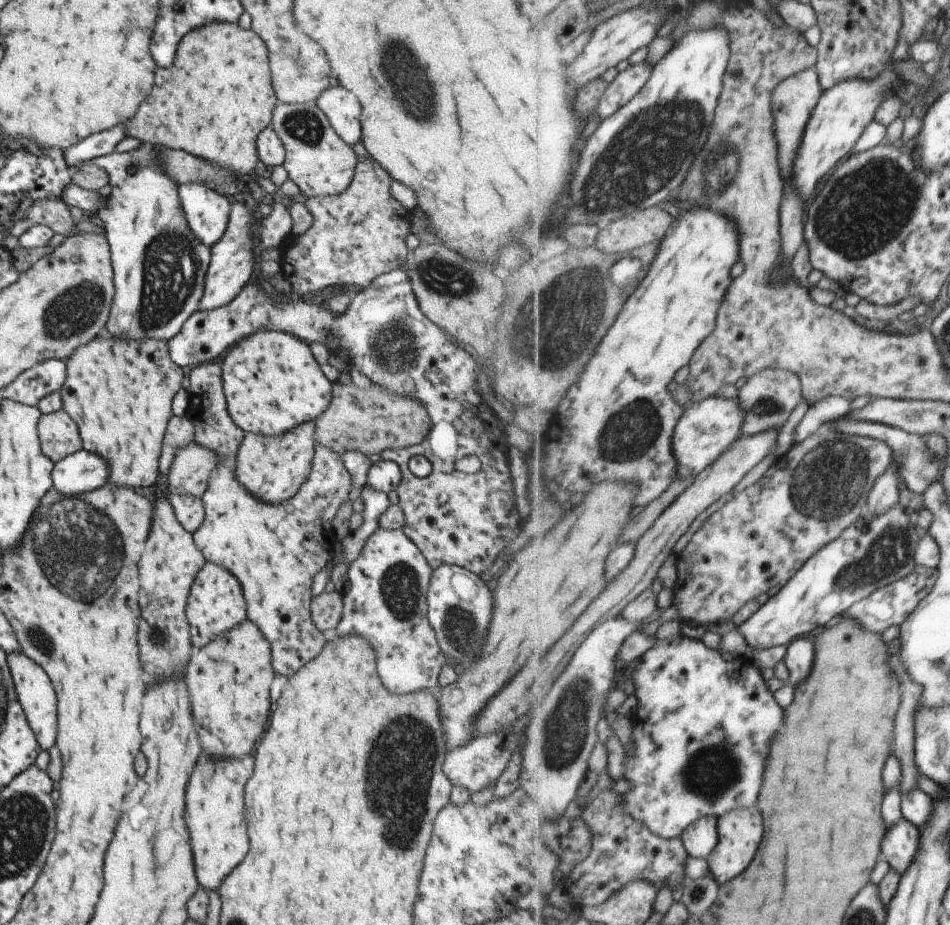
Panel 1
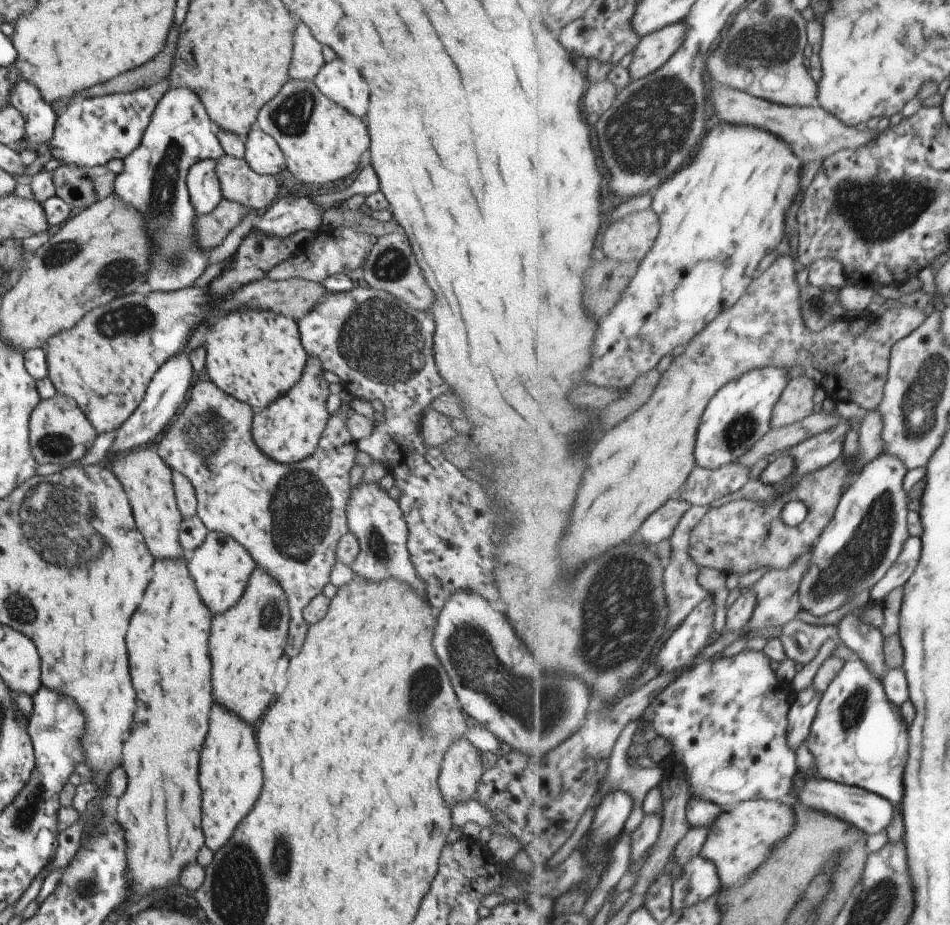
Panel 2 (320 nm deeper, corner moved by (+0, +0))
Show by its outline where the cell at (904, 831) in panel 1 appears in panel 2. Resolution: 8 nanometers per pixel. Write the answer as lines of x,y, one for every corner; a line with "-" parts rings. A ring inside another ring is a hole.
821,778
803,781
803,784
797,789
797,800
803,806
807,806
809,810
821,810
825,814
837,816
841,820
847,820
849,824
855,824
861,830
867,828
867,834
883,832
895,818
895,806
887,798
863,790
861,787
847,786
847,784
839,784
839,782
831,782
831,780
821,780

